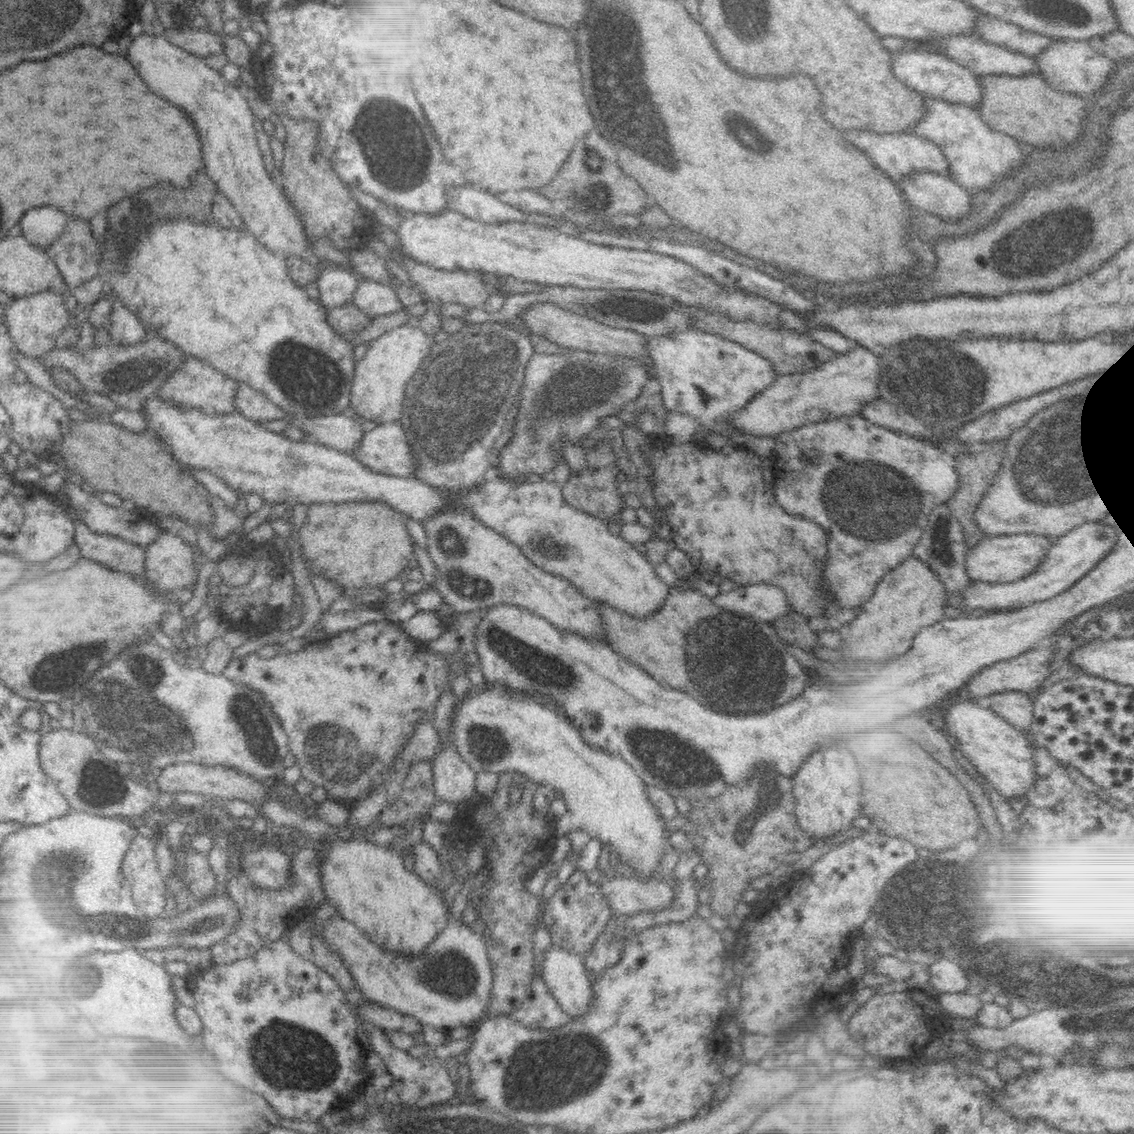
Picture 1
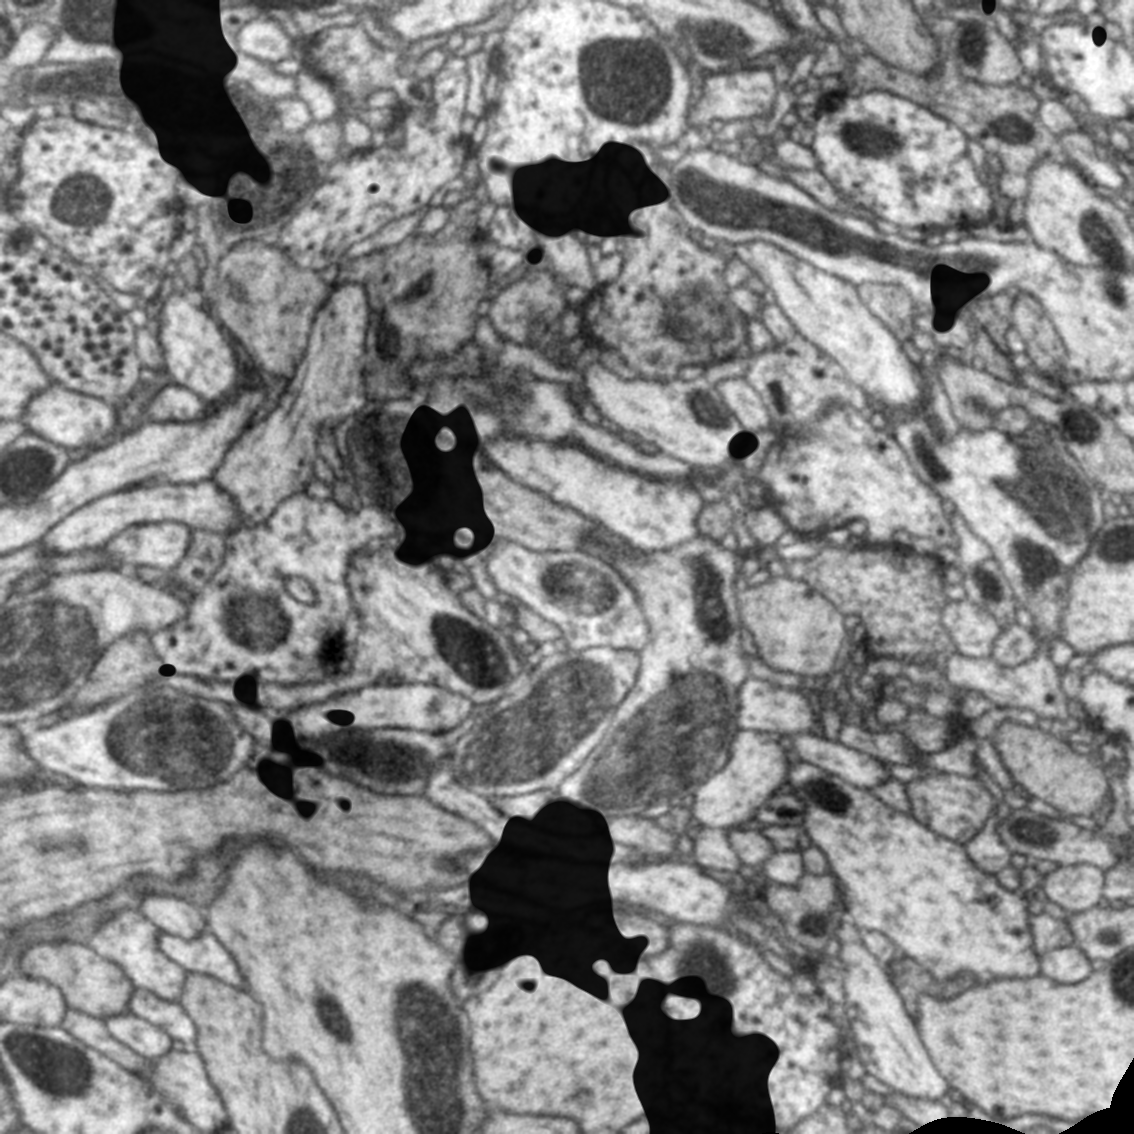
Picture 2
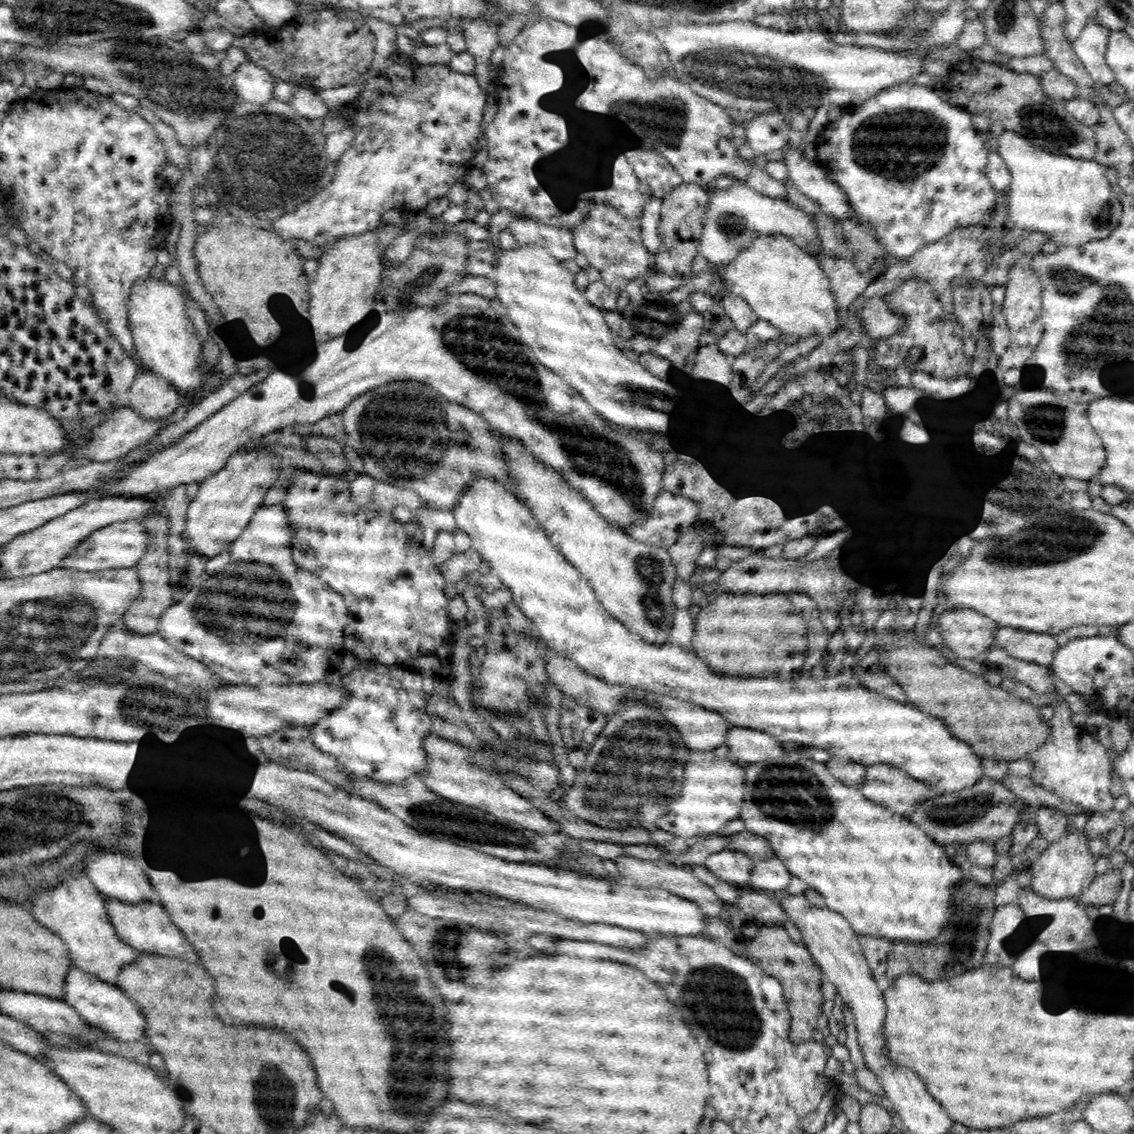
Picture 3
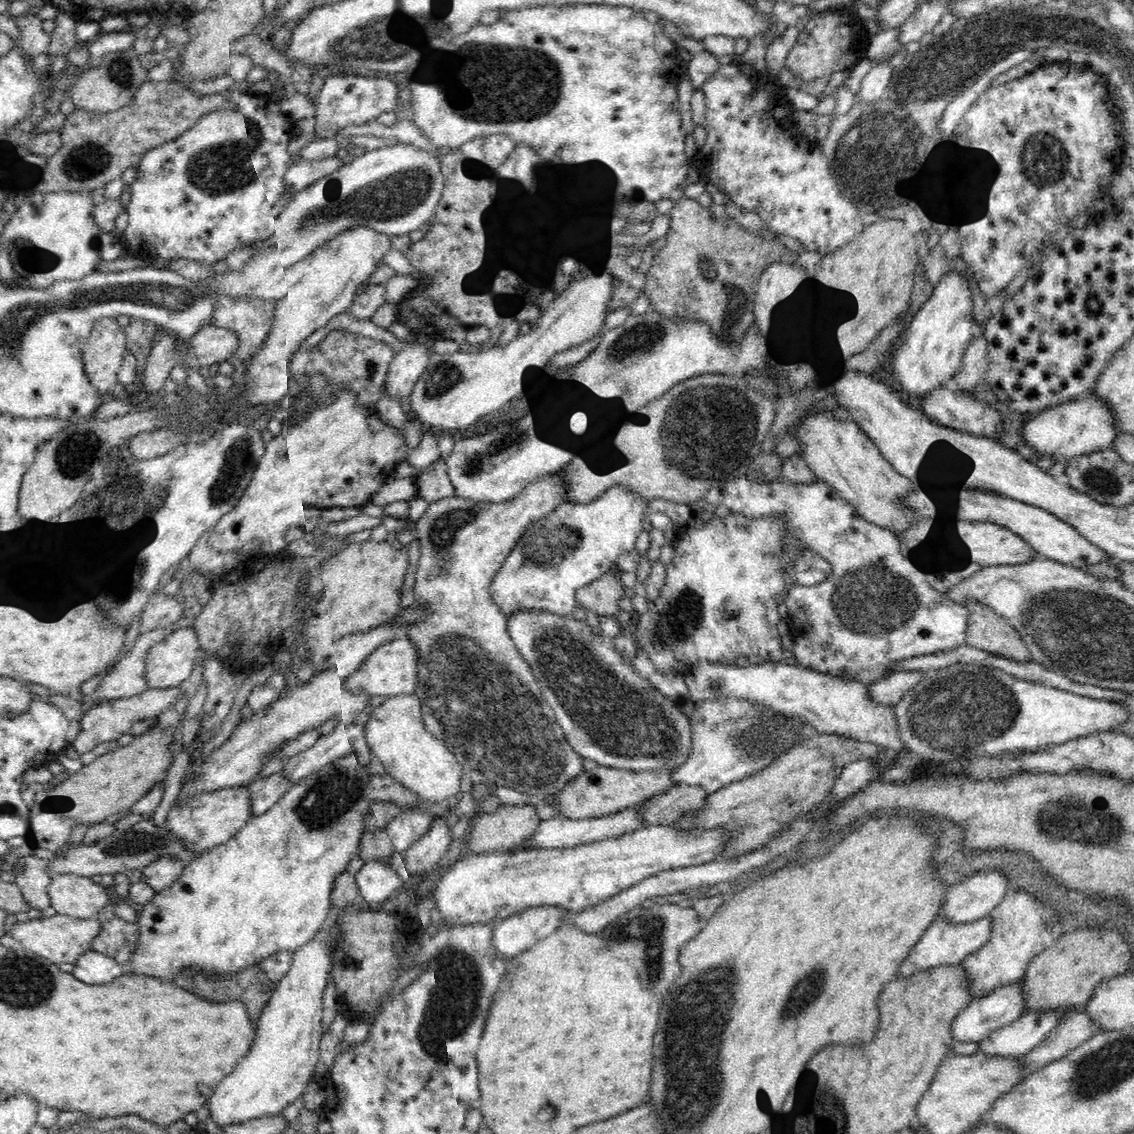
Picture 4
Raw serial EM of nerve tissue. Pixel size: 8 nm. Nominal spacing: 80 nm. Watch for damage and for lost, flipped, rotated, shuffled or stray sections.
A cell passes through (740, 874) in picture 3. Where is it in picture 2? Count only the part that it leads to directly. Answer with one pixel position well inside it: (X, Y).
(753, 848)

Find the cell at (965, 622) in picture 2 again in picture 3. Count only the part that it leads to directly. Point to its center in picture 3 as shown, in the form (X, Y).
(969, 635)

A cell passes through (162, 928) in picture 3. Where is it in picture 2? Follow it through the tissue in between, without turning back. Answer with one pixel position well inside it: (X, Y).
(206, 955)

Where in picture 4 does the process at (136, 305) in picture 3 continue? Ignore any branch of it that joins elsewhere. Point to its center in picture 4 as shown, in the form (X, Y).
(934, 342)

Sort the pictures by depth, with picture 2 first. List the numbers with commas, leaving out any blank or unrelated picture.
2, 4, 1, 3

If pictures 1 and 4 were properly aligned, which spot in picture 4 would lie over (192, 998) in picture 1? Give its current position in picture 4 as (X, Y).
(131, 226)

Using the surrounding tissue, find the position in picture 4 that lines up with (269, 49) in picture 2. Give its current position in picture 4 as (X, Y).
(884, 24)

